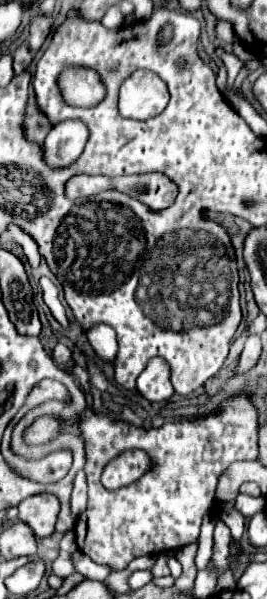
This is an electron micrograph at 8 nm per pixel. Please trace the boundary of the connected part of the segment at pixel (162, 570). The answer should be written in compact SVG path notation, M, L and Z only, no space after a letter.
M163 553L163 555L159 555L159 557L155 559L155 565L151 567L151 573L153 573L155 577L170 575L170 570L167 565L167 553Z

